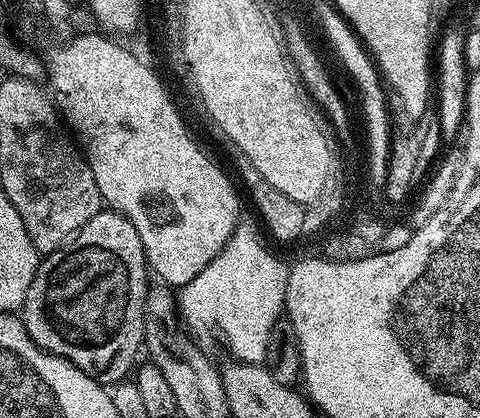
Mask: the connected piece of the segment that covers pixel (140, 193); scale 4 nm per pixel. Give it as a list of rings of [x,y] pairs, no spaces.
[[[95,32],[85,37],[73,35],[61,40],[56,43],[60,45],[54,46],[48,54],[43,54],[47,88],[54,94],[54,104],[67,128],[78,141],[80,136],[79,144],[88,159],[94,183],[98,183],[101,198],[107,204],[109,201],[112,204],[109,206],[115,212],[134,223],[134,231],[138,231],[138,239],[142,239],[149,270],[155,276],[157,273],[165,285],[183,287],[219,255],[235,231],[241,216],[236,189],[231,179],[200,150],[199,143],[188,134],[159,75],[146,62],[139,61],[126,46],[119,45],[116,42],[119,40],[103,32]]]

